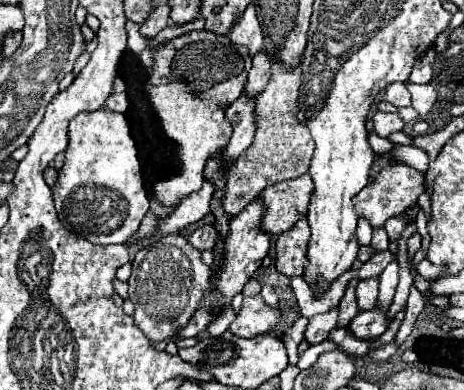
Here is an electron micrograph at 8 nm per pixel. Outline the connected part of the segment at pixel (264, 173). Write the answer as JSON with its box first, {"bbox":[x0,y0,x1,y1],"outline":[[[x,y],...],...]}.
{"bbox":[223,61,313,217],"outline":[[[275,61],[271,67],[271,79],[265,91],[257,97],[257,133],[245,155],[237,157],[237,163],[229,167],[223,207],[235,217],[247,203],[251,203],[267,185],[277,181],[295,179],[309,171],[309,159],[313,157],[313,137],[305,131],[305,125],[297,119],[299,113],[299,85],[301,65],[285,67]]]}

